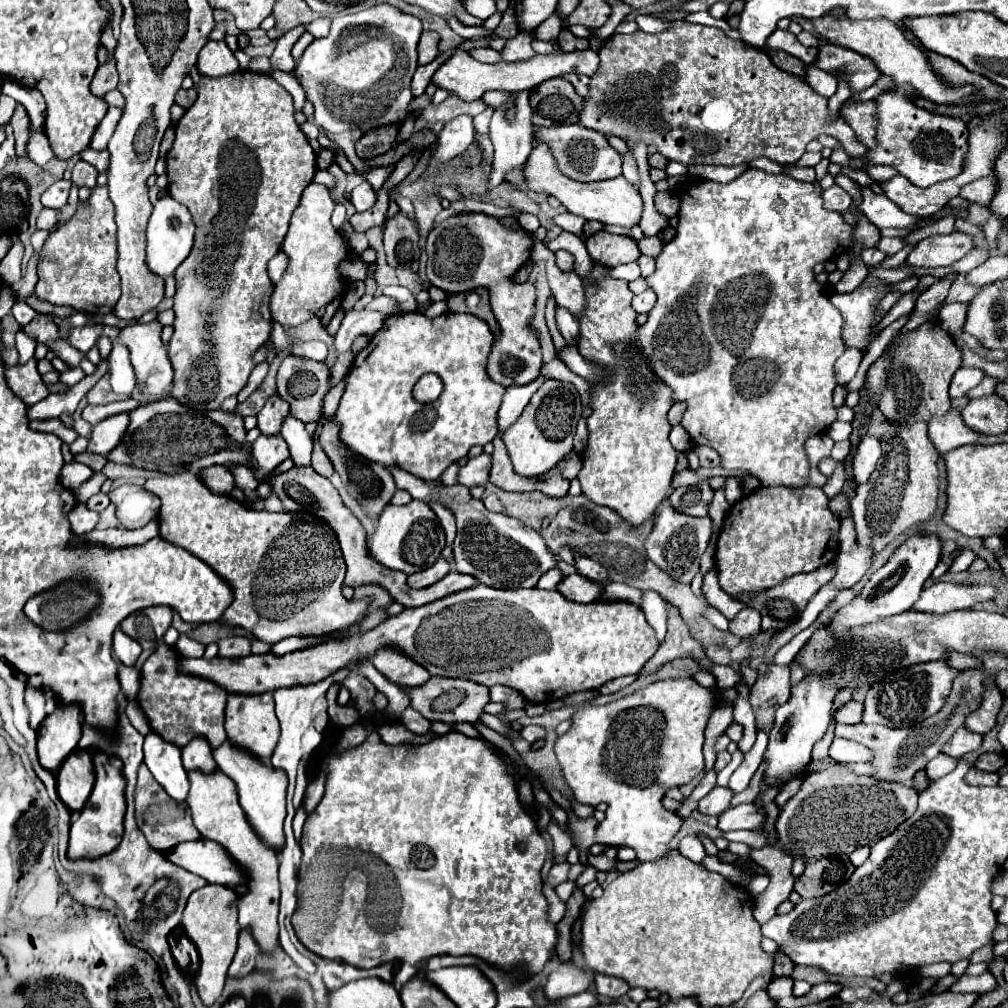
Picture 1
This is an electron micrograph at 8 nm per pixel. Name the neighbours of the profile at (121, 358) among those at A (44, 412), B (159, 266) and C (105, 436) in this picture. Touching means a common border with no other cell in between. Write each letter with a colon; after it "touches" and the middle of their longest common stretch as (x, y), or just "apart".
A: touches (108, 364)
B: apart
C: apart

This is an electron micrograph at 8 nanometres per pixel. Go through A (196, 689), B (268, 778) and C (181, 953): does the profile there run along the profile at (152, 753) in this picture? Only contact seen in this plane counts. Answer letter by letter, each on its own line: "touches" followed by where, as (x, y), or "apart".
A: touches (165, 739)
B: apart
C: apart

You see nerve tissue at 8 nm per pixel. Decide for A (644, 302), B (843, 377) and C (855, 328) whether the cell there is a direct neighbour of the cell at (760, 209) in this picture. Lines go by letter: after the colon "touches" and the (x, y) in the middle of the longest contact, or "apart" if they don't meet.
A: touches (656, 298)
B: touches (834, 364)
C: touches (842, 319)

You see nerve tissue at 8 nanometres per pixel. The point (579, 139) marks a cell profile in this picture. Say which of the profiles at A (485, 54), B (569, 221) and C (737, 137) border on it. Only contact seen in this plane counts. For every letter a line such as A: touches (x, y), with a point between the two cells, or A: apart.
A: apart
B: apart
C: touches (591, 129)

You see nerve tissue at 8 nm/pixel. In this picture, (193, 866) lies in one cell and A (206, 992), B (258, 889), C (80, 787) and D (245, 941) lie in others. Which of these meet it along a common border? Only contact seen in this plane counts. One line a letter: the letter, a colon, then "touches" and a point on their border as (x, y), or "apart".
A: touches (222, 885)
B: touches (229, 856)
C: apart
D: apart

